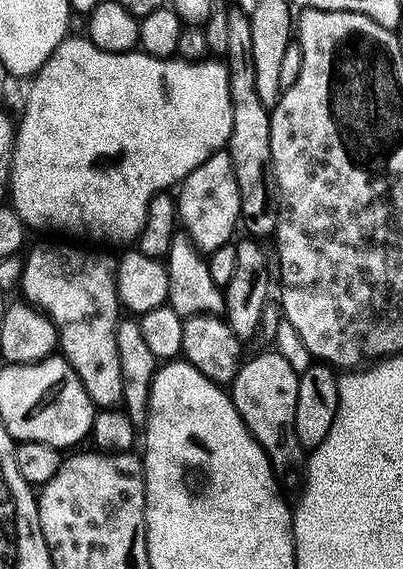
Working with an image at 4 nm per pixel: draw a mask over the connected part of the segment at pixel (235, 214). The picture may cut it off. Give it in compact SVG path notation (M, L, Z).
M222 150L207 162L203 162L203 166L199 166L199 170L192 172L180 185L180 192L179 220L194 240L190 241L205 254L212 254L226 247L232 241L229 239L237 232L237 224L242 223L239 182L235 178L235 166L228 151Z

